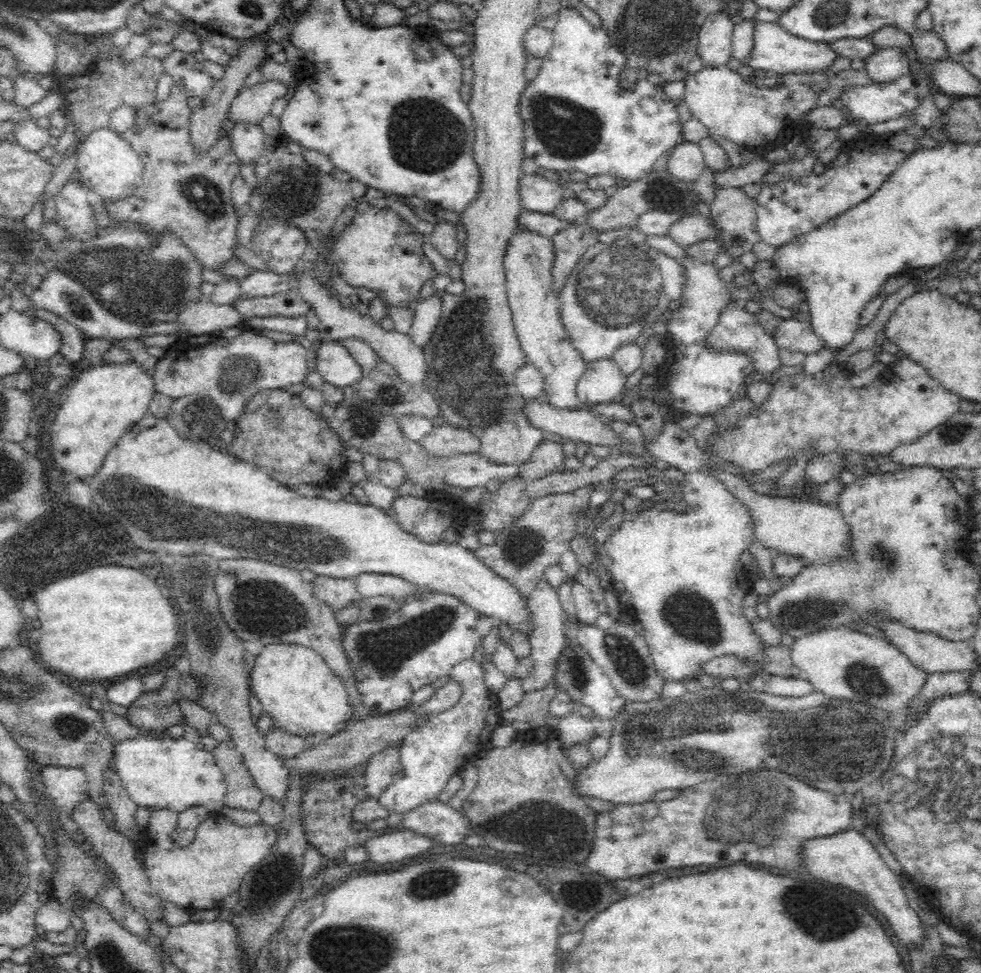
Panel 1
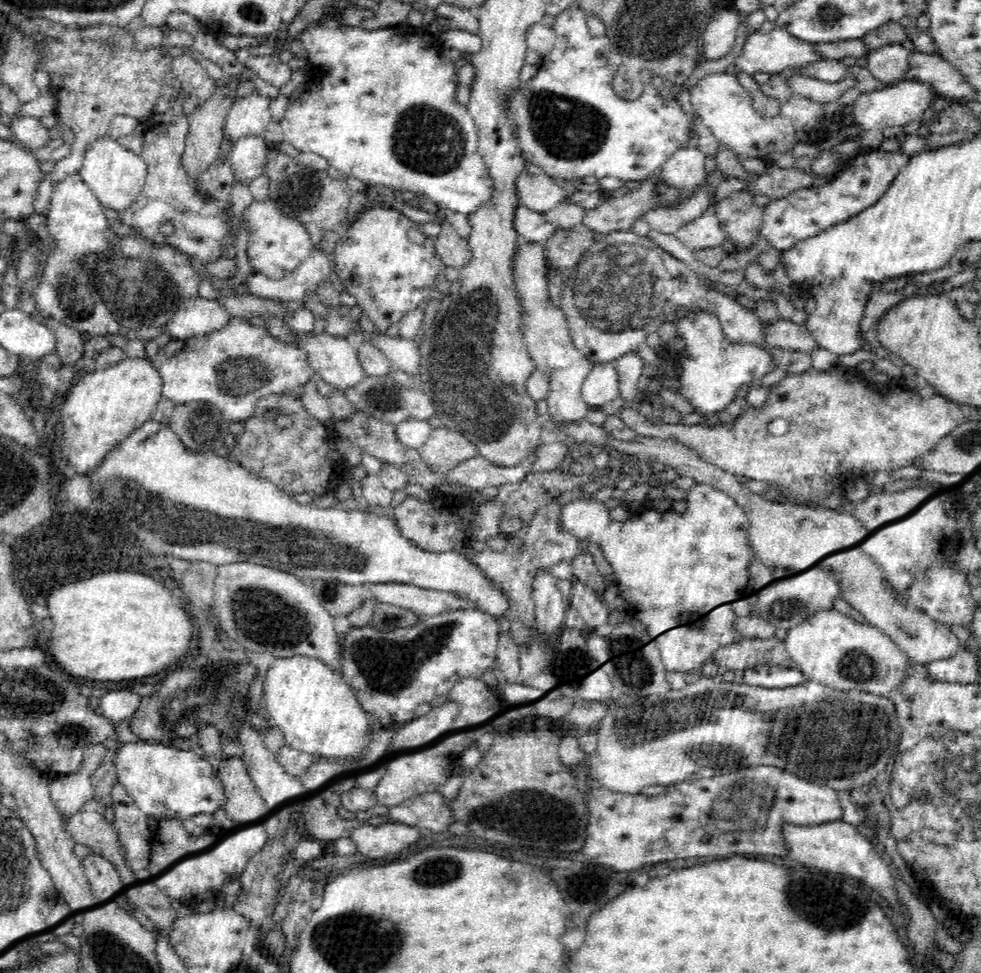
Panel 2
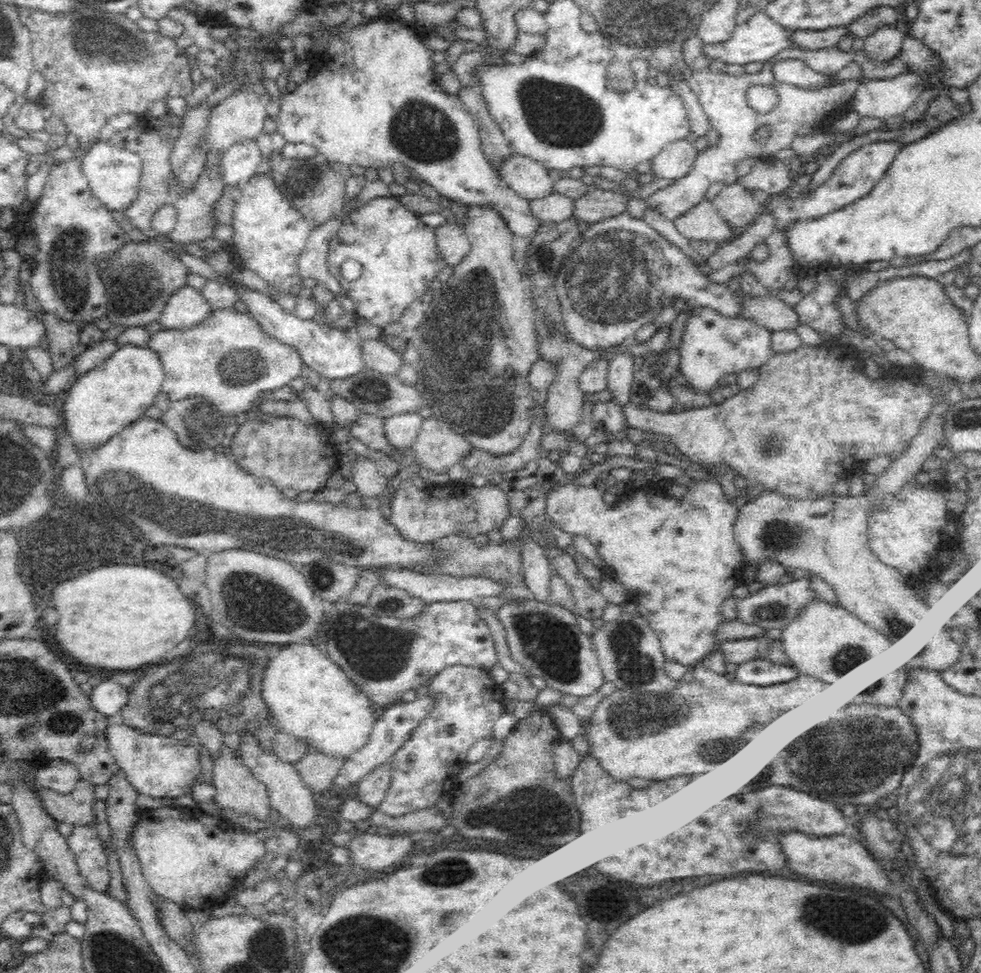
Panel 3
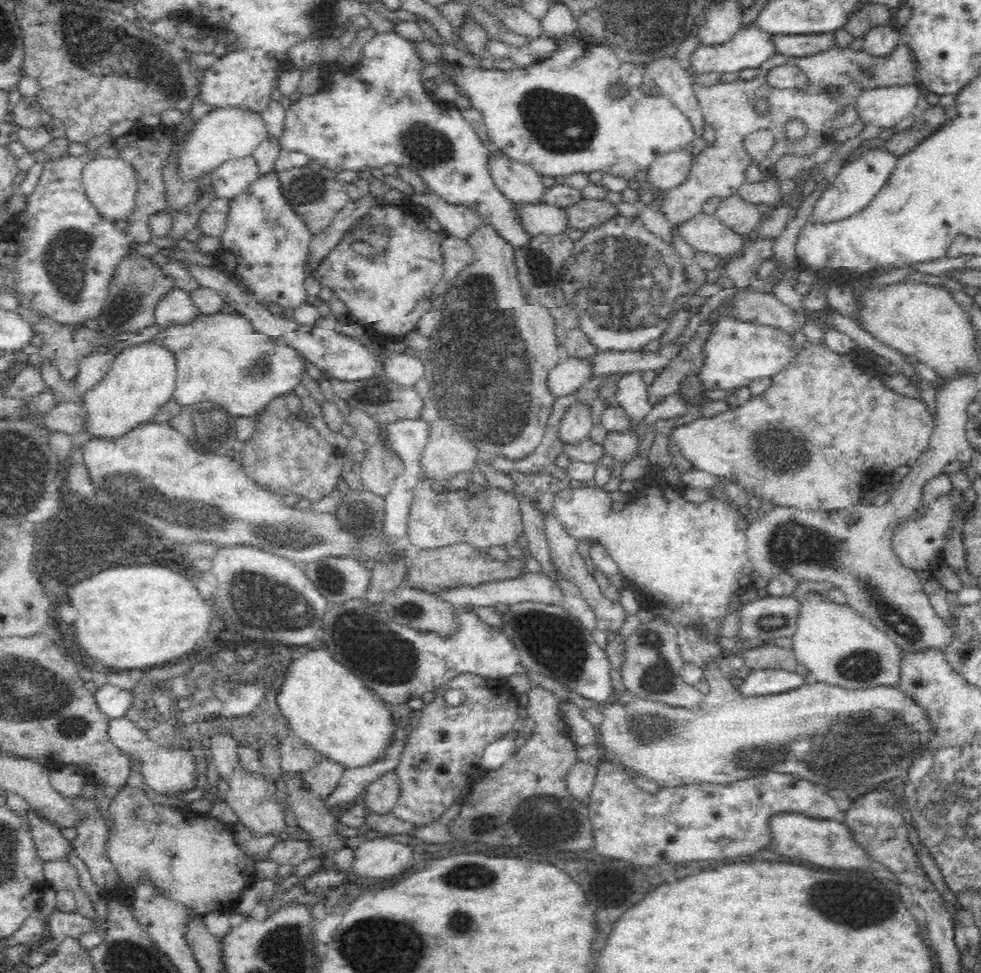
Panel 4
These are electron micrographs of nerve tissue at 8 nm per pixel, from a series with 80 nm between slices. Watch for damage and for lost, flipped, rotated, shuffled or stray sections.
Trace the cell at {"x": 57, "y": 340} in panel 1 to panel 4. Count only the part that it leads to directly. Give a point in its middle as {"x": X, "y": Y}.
{"x": 4, "y": 330}

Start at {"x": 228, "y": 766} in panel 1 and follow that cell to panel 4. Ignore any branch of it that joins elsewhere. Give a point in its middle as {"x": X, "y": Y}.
{"x": 254, "y": 800}

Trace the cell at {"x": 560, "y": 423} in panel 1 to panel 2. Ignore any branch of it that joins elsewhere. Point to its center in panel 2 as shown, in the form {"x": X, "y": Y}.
{"x": 815, "y": 543}

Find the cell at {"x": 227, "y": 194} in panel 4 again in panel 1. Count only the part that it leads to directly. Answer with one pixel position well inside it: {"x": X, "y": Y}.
{"x": 248, "y": 140}

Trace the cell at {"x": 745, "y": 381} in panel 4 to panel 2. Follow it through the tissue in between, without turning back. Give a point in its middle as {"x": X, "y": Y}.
{"x": 714, "y": 369}

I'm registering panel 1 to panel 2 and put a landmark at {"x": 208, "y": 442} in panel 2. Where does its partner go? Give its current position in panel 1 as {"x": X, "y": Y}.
{"x": 206, "y": 439}

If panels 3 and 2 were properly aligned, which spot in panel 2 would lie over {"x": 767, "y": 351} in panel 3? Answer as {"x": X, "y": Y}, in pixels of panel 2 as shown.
{"x": 777, "y": 366}

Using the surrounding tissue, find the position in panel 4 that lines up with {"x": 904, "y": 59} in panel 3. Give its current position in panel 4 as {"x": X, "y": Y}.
{"x": 901, "y": 66}

